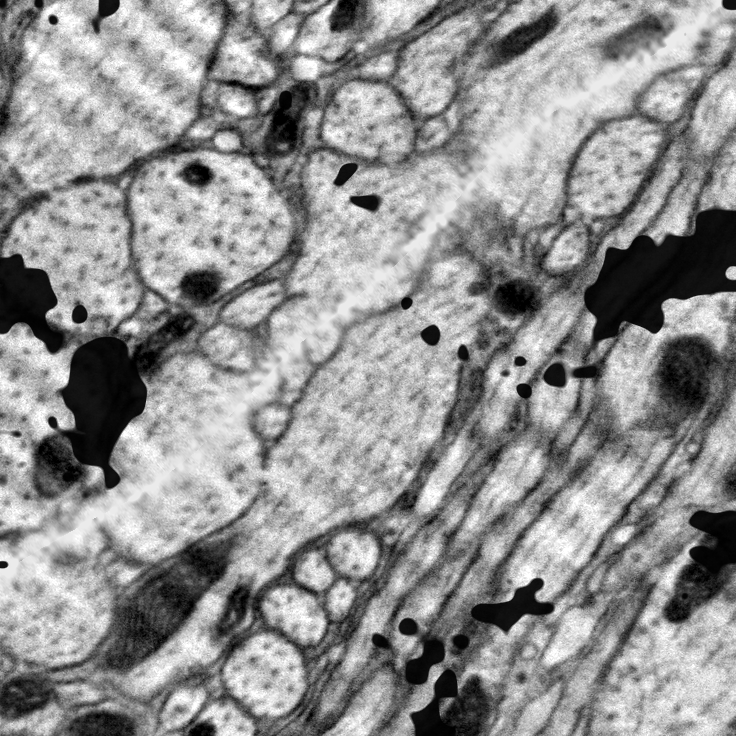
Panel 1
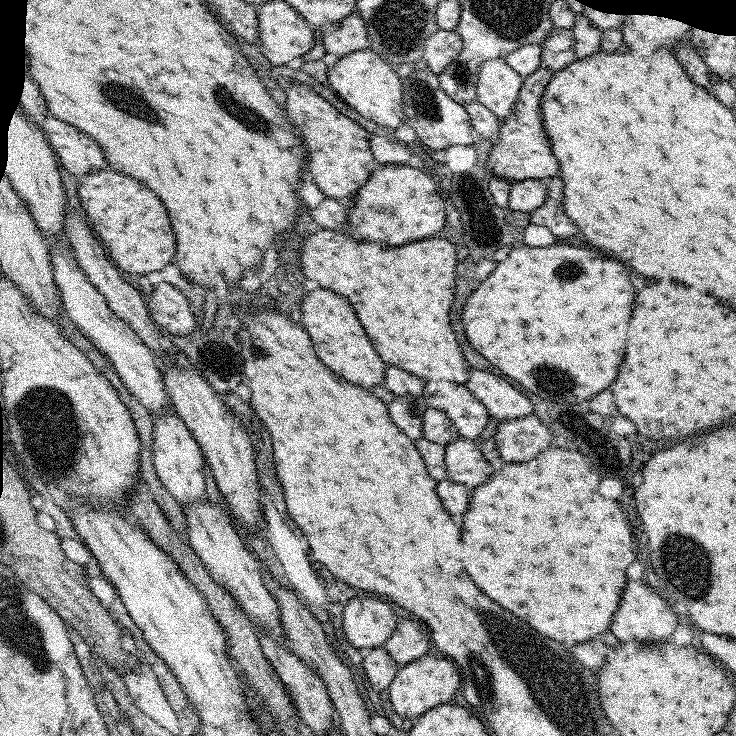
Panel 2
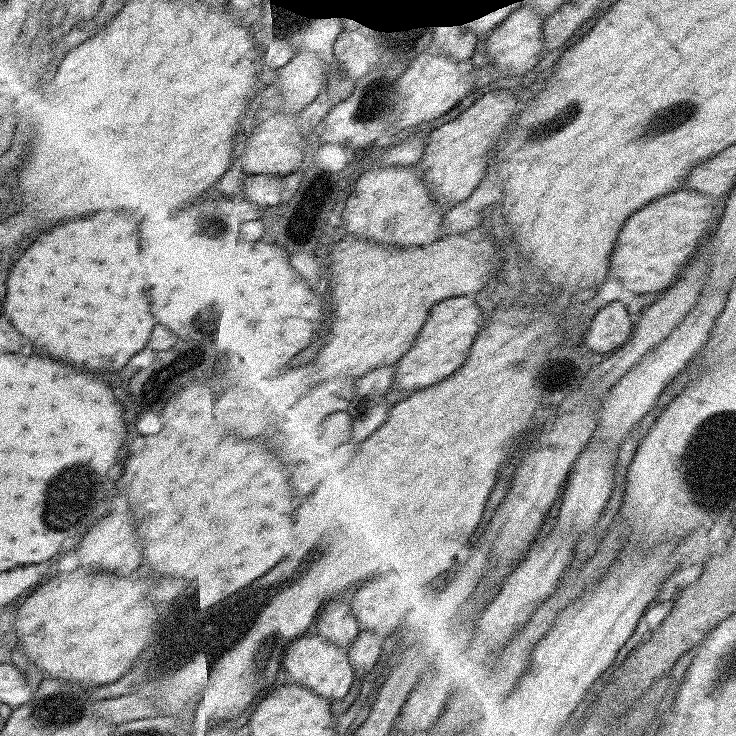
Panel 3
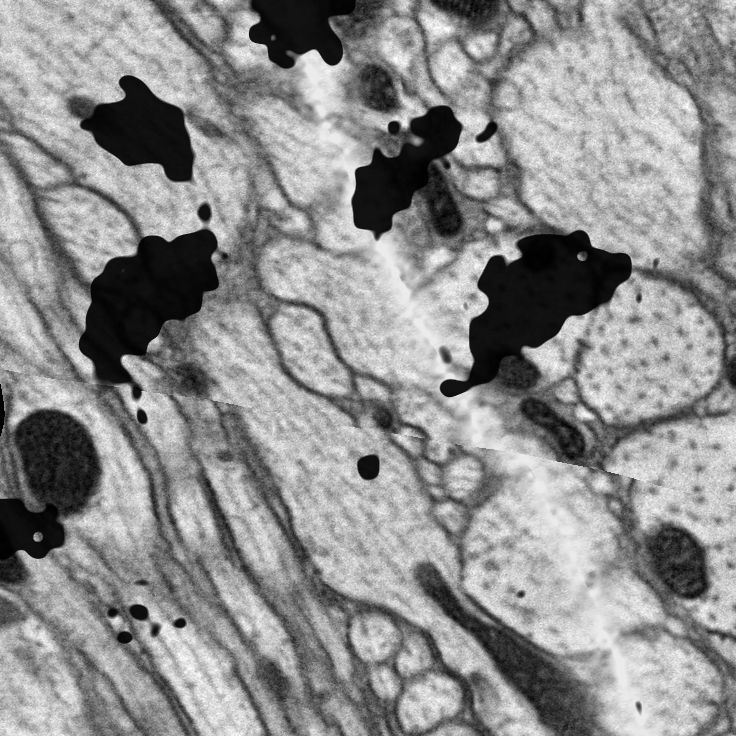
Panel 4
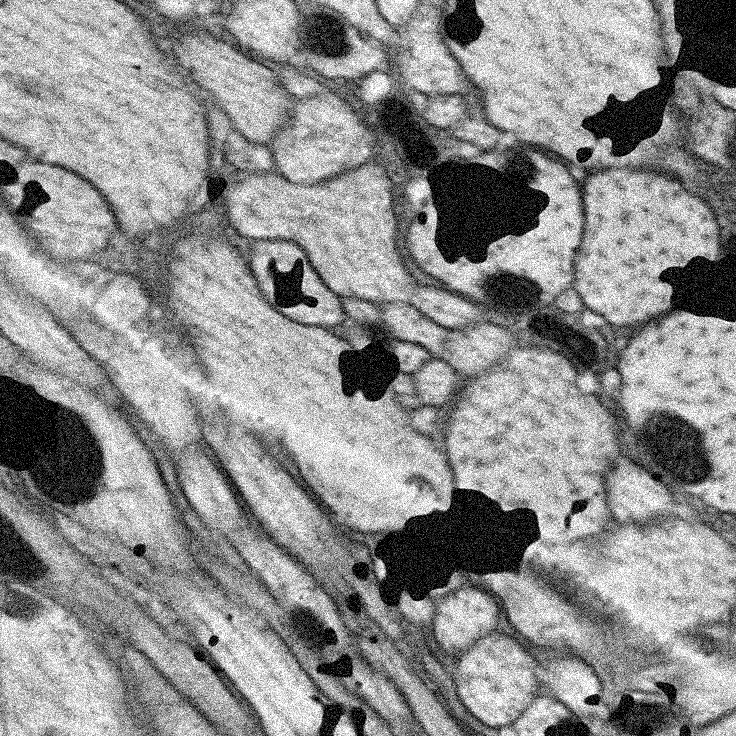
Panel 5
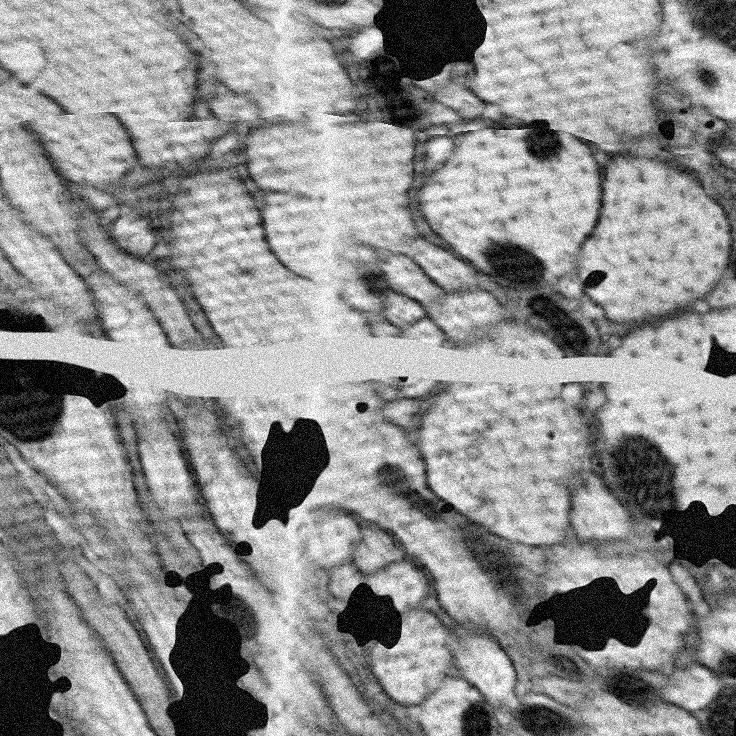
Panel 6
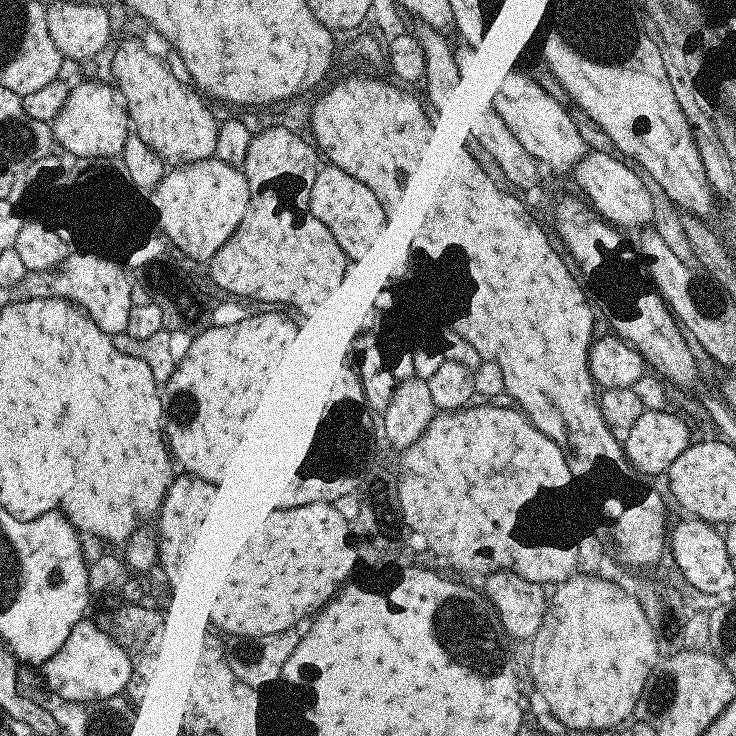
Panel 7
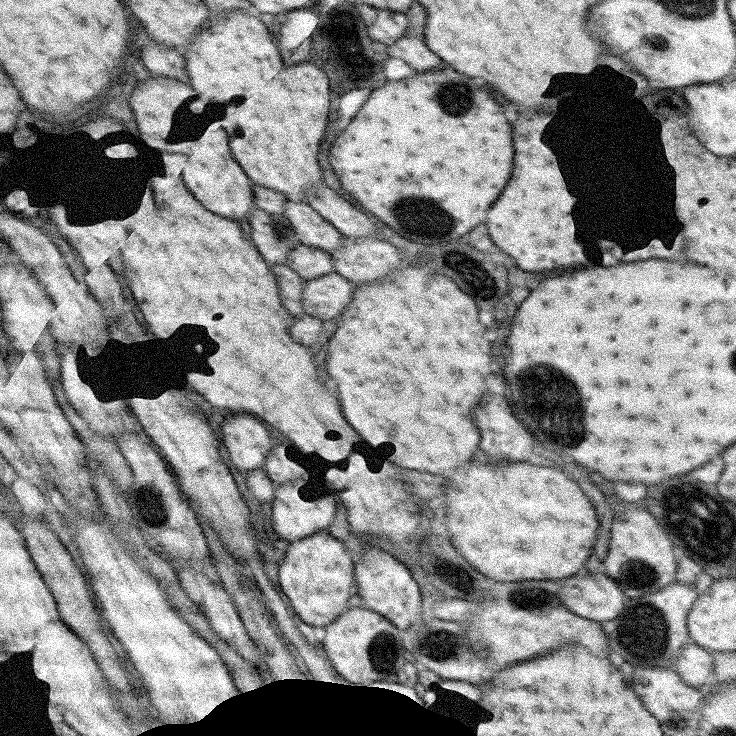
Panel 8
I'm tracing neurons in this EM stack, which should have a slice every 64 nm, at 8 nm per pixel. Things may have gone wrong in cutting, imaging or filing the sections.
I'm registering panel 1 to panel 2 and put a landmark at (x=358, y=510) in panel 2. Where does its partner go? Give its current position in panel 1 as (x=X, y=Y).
(x=371, y=439)

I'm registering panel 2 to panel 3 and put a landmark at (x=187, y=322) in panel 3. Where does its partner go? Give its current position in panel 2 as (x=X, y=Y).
(x=577, y=384)

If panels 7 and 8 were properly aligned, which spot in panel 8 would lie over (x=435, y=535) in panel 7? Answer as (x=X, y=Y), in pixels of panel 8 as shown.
(x=475, y=334)

